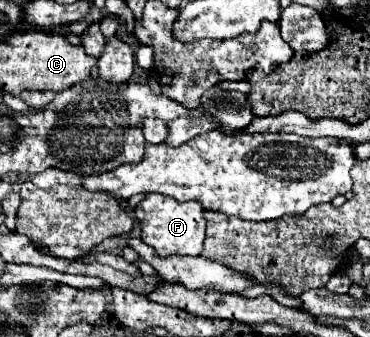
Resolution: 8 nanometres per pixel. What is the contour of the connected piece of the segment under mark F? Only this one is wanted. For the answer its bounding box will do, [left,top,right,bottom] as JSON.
[136,194,204,256]

